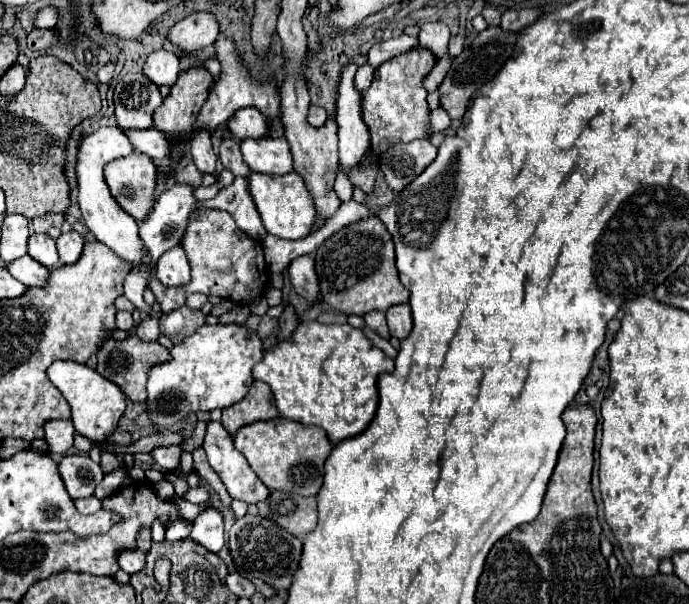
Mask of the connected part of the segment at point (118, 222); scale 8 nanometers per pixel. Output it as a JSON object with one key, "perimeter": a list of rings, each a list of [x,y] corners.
{"perimeter":[[[102,127],[82,137],[78,141],[78,155],[76,155],[76,179],[78,179],[78,205],[86,227],[100,243],[110,247],[116,255],[126,257],[126,261],[130,261],[132,265],[138,265],[140,261],[148,261],[142,241],[138,239],[138,225],[130,215],[126,215],[126,211],[122,211],[122,207],[118,207],[118,203],[114,203],[102,173],[106,163],[110,163],[116,157],[124,157],[130,151],[132,147],[130,143],[126,143],[126,135],[122,135],[120,127]]]}

